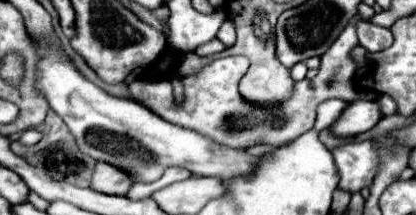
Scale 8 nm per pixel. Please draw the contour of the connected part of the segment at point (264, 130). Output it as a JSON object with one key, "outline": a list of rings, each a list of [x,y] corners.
{"outline":[[[350,23],[342,35],[330,45],[330,49],[322,55],[322,63],[318,69],[318,75],[310,79],[302,79],[294,87],[292,99],[282,107],[258,107],[246,103],[238,93],[238,81],[248,71],[248,59],[244,55],[216,59],[206,69],[202,69],[198,75],[184,79],[184,103],[182,107],[174,105],[172,85],[166,79],[150,81],[150,79],[138,79],[128,85],[130,95],[146,105],[150,111],[158,113],[162,119],[182,125],[186,129],[194,129],[206,137],[212,137],[214,141],[230,147],[250,149],[254,145],[272,143],[282,145],[286,141],[294,141],[302,133],[310,131],[316,123],[316,109],[326,99],[342,99],[342,101],[358,101],[358,99],[376,99],[376,93],[372,91],[356,91],[352,77],[356,71],[356,63],[352,61],[350,53],[358,45],[356,37],[356,23]]]}

